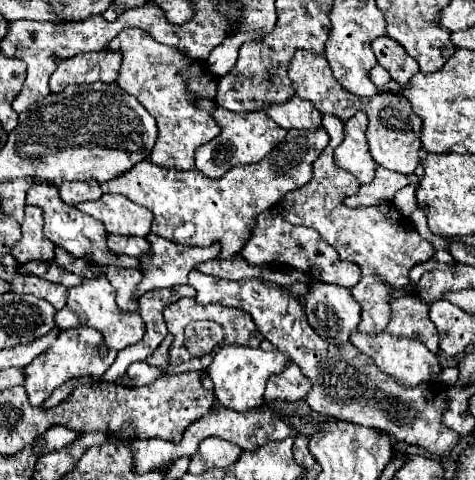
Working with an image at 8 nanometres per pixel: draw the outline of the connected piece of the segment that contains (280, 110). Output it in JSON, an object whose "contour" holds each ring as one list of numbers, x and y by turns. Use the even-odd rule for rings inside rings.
{"contour":[[294,95,290,101,282,103,282,105,274,105,268,107,268,117,274,119,276,125,280,125,282,129,308,129,314,131,320,127,322,115,320,111,316,111,316,107,312,107,312,103,300,99,298,95]]}

